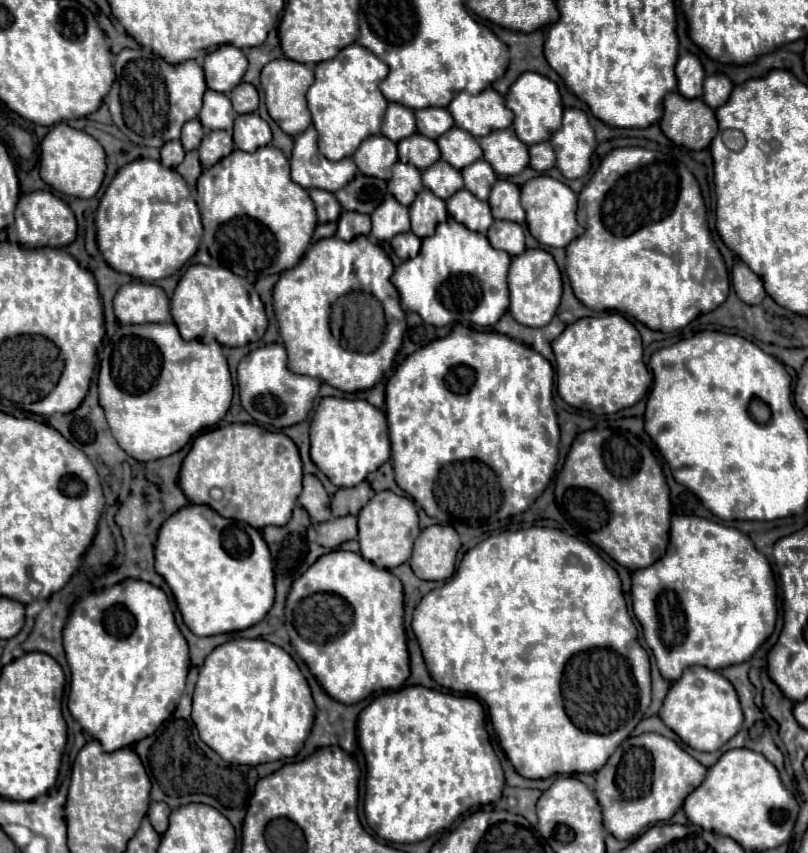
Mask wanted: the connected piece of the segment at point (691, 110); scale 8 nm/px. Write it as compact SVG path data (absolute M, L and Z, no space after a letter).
M680 93L664 97L664 117L660 121L664 135L686 149L708 149L718 135L714 111L702 99L684 99Z

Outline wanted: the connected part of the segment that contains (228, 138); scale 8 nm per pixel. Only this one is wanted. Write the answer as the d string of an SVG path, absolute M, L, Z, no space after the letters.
M208 131L198 147L200 163L204 169L212 167L232 151L234 151L234 143L232 143L232 133L228 131Z

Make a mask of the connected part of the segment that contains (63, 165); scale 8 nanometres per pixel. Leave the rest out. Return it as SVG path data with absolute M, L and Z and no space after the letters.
M66 123L54 125L40 143L40 177L52 189L64 195L90 199L102 185L106 173L106 155L102 145L84 131L72 129Z

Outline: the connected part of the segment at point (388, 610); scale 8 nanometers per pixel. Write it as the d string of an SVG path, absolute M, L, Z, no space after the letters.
M330 551L292 583L286 601L286 629L296 653L308 665L324 691L340 703L358 703L378 689L400 689L410 675L408 647L402 627L402 583L390 571L378 569L358 553Z

